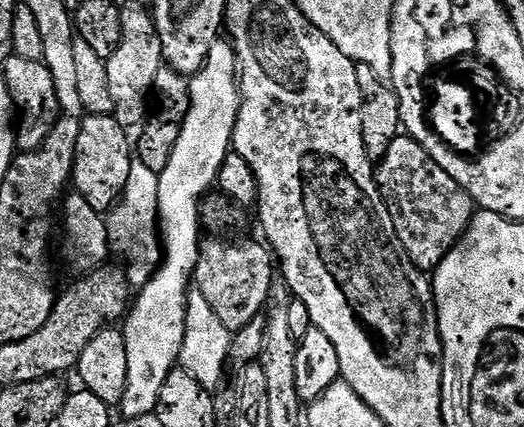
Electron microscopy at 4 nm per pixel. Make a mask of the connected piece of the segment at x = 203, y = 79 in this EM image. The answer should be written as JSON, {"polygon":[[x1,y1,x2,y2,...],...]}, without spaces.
{"polygon":[[217,40,210,48,210,56,197,74,191,75,190,112,182,124,182,136,174,144,170,164,158,180,158,229,162,243,162,261,152,279,139,287,137,296,123,319,126,340,126,384,158,388,166,384,166,376,177,369,180,349,186,336,186,308,188,291,198,264,202,241,200,203,217,185,222,160,232,150,232,129,238,120,240,84,236,53,231,41]]}

